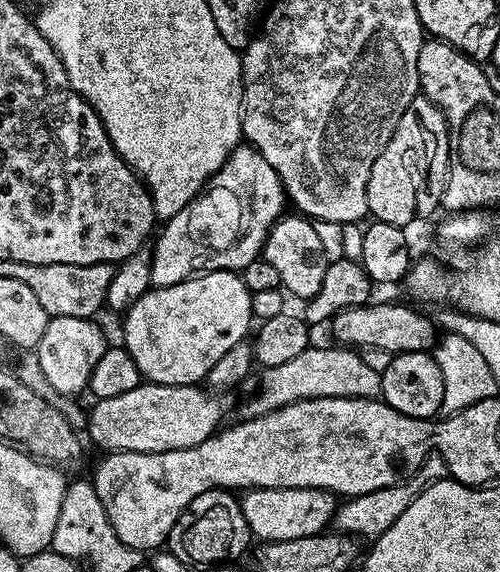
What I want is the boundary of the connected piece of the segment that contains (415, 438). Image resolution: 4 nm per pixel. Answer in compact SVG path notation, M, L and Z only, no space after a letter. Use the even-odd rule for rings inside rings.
M358 397L303 399L302 401L287 403L275 411L267 411L258 417L245 417L241 419L238 425L231 425L224 429L214 432L212 437L207 438L206 441L199 443L195 447L187 447L179 451L163 451L162 453L140 453L139 451L115 453L109 451L102 456L105 458L98 463L97 477L94 476L92 478L92 483L99 495L99 499L103 499L103 507L107 511L107 519L111 519L111 527L115 527L115 535L119 535L119 539L123 539L123 543L127 543L127 547L135 547L142 551L150 551L149 549L153 549L152 551L160 550L168 542L171 527L175 527L175 519L179 519L179 515L183 515L187 503L191 503L191 499L195 499L195 495L203 495L203 491L211 491L212 489L224 489L226 491L238 491L237 489L241 489L240 491L248 491L250 489L327 489L335 495L348 499L359 495L367 495L368 493L389 491L394 487L400 486L397 484L400 481L407 480L408 477L415 476L420 471L421 464L428 459L429 453L432 454L434 452L434 422L427 417L403 415L399 411L395 411L395 407L391 407L384 399L359 399Z

